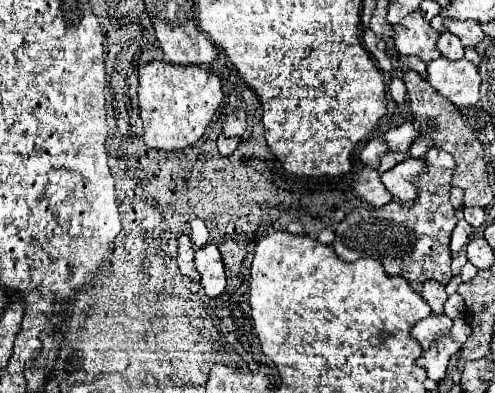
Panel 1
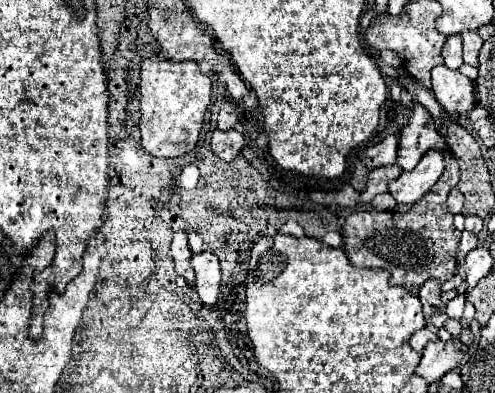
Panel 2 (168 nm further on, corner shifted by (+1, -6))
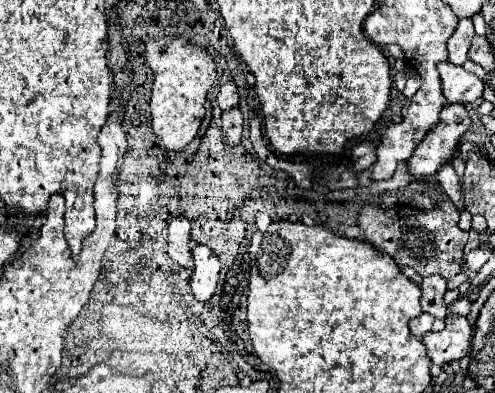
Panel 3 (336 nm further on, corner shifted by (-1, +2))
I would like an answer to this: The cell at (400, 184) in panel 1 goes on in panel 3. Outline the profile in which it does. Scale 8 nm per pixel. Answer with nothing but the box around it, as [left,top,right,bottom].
[407,104,471,180]

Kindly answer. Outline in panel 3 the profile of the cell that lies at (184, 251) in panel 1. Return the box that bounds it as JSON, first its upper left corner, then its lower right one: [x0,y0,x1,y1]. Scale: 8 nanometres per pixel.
[167,216,194,272]

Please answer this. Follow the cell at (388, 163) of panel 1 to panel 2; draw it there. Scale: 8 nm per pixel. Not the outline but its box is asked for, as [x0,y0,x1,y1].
[360,164,401,204]

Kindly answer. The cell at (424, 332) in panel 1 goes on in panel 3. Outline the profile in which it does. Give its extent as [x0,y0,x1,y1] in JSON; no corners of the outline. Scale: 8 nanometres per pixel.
[409,314,445,338]

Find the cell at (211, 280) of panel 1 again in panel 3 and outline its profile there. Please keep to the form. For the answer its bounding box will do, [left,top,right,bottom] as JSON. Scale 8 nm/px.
[191,244,221,302]

